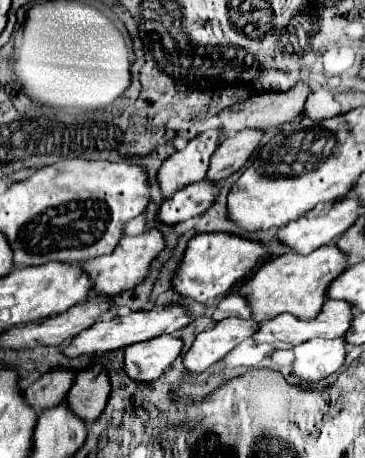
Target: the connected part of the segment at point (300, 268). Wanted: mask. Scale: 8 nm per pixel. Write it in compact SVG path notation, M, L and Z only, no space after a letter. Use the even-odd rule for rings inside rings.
M335 243L323 245L309 255L283 253L263 263L257 269L257 273L239 287L239 295L247 299L247 305L251 309L251 319L257 323L273 319L281 313L291 313L301 321L309 321L321 311L325 303L327 285L339 273L343 273L345 267L347 267L347 255L343 255Z

